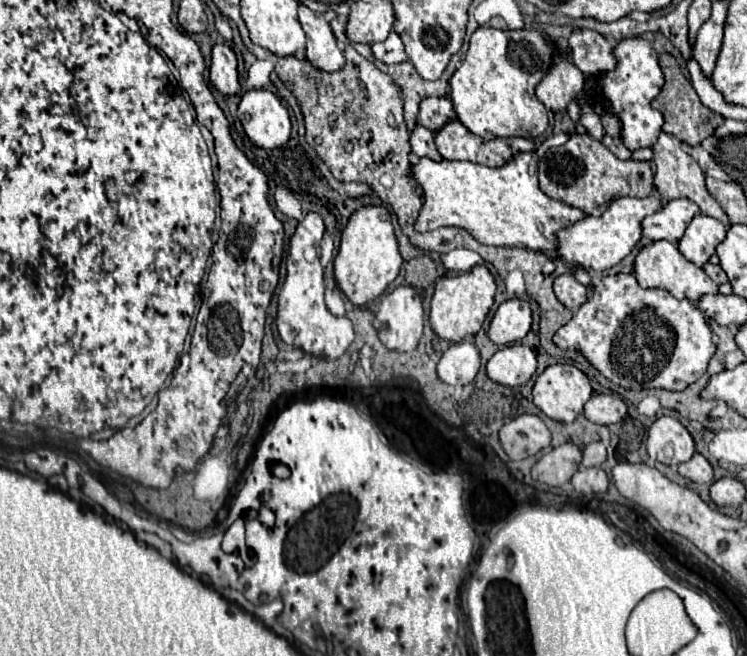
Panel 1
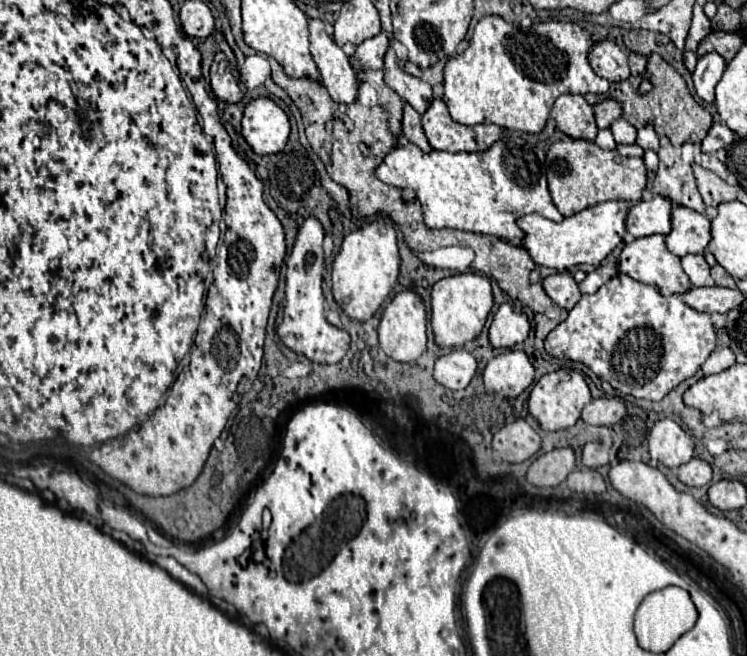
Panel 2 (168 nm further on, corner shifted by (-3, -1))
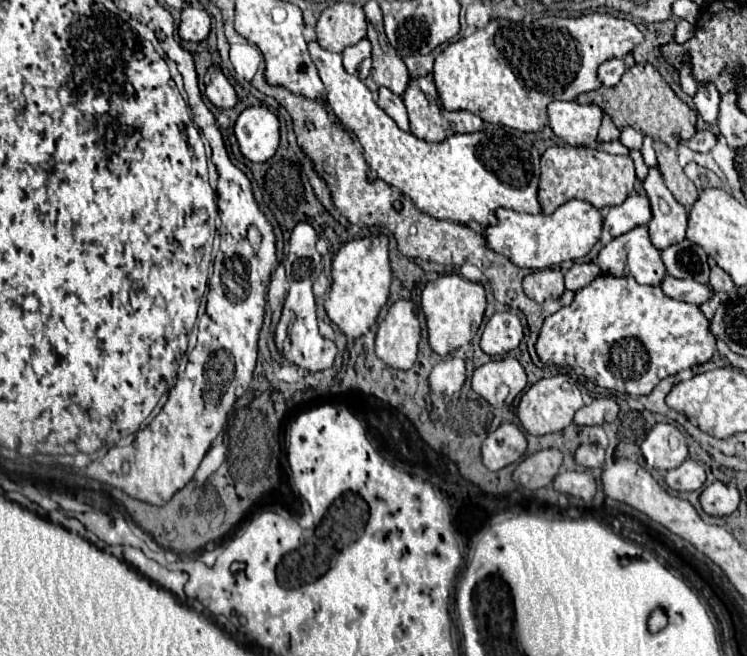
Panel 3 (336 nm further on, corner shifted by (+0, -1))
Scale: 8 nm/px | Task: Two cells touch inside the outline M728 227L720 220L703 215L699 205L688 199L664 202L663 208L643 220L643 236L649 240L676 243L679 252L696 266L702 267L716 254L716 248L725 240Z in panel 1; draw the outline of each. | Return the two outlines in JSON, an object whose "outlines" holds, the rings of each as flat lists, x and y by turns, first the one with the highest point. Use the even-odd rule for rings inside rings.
{"outlines":[[[688,199,664,202,663,208,643,220,643,236,649,240,665,240,679,243,687,225,701,215,699,205]],[[697,215,687,225,678,249,689,262,702,267,716,254,716,248,725,240,728,227,720,220,709,216]]]}

